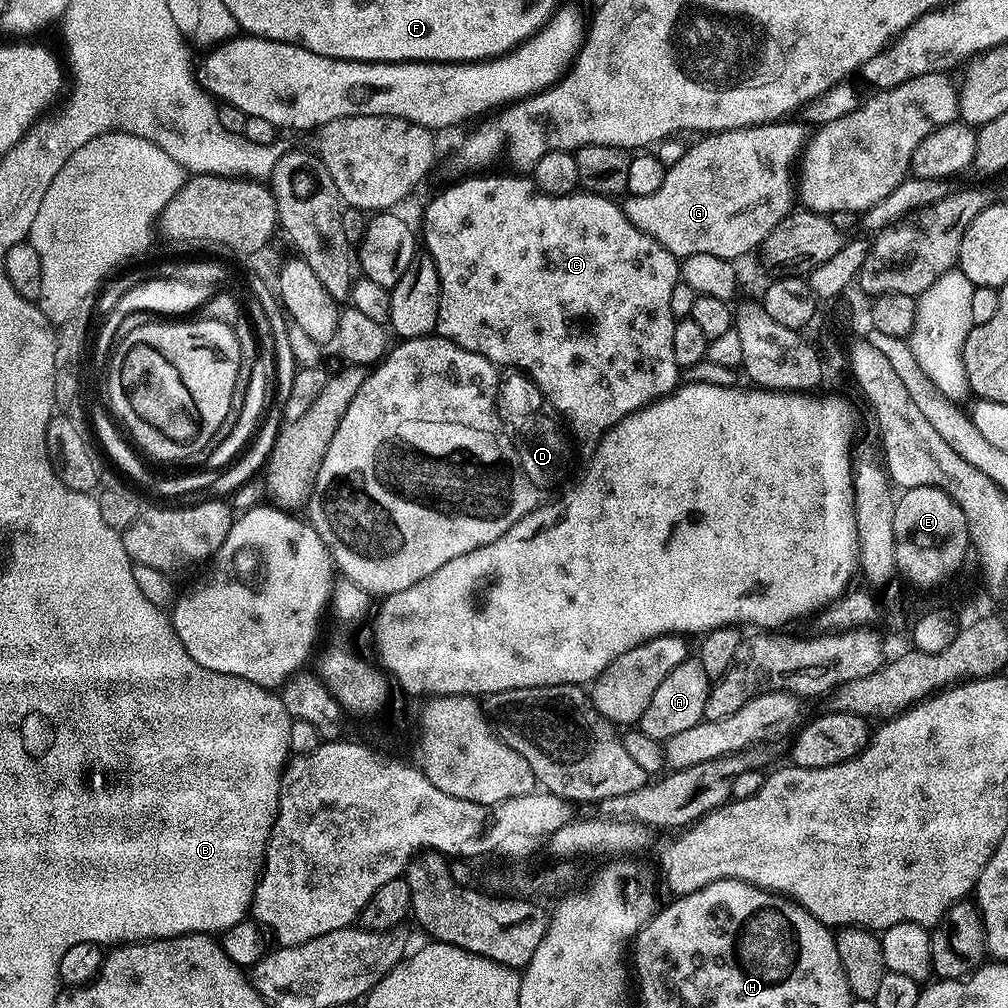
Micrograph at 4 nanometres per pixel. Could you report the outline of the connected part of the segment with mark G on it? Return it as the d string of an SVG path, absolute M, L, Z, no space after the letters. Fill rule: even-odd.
M785 118L770 124L753 124L751 128L735 128L725 132L701 135L697 139L700 140L697 144L689 143L687 145L685 153L682 154L682 158L678 159L678 162L666 168L662 178L662 186L658 186L658 190L654 190L654 194L628 196L623 201L624 213L634 222L634 226L638 226L640 230L658 241L666 250L670 250L670 254L674 257L683 258L685 256L693 256L694 254L714 254L714 258L722 258L723 260L731 260L733 262L739 261L739 256L744 256L747 252L754 251L755 248L757 251L763 245L764 239L770 234L770 230L774 230L774 226L778 226L778 222L782 222L782 218L790 215L794 210L794 205L797 203L798 180L794 173L797 171L798 161L801 159L806 145L809 143L810 132L808 136L807 130L802 125L795 124L794 121L795 119Z

